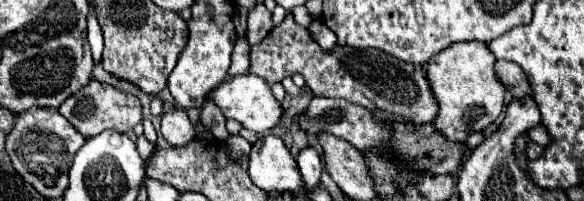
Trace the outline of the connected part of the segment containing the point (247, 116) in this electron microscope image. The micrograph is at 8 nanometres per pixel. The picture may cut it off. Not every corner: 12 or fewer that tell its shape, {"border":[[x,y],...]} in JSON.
{"border":[[258,75],[222,81],[210,99],[226,119],[264,133],[282,105]]}

